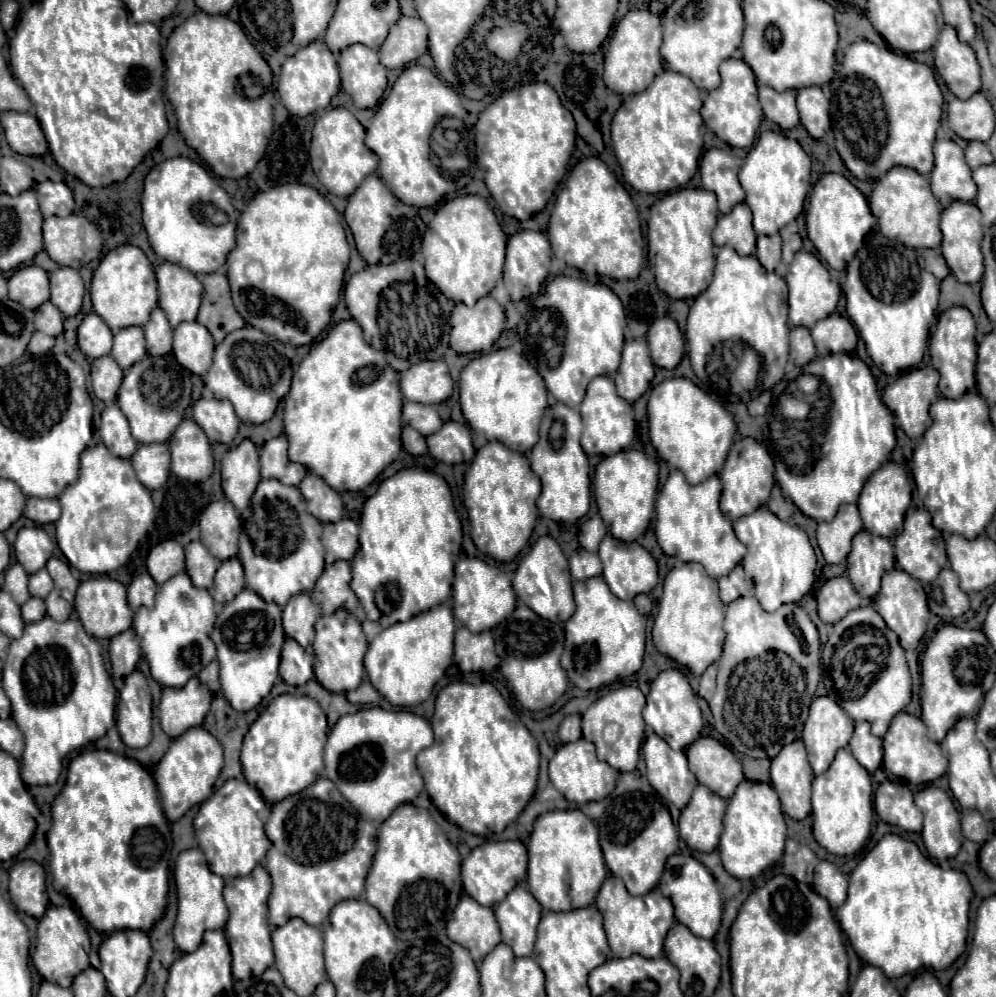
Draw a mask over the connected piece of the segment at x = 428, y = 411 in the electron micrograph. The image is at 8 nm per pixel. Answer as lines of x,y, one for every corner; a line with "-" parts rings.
406,401
402,409
402,423
414,427
422,435
432,435
436,429
440,429
442,419
432,405
416,405
412,401

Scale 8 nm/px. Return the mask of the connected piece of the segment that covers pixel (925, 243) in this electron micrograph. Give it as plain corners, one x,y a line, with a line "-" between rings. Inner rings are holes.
894,167
880,181
876,181
868,203
872,213
878,217
878,231
884,237
892,237
892,241
900,241
912,249
940,247
942,233
938,221
942,205
932,195
930,179
926,175
920,175
908,167

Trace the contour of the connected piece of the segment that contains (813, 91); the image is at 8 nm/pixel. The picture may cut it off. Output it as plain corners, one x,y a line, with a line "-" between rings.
804,87
796,91
798,99
798,111
800,111
800,123
806,127
806,131
820,139
830,129
830,101
822,93
820,87

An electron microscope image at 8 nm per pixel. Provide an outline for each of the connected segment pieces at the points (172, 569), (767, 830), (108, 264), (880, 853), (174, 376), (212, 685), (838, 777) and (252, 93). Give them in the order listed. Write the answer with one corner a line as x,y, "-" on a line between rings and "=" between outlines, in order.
172,539
162,541
150,551
146,565
156,585
162,585
170,577
184,573
184,547
=
744,779
738,785
734,797
728,799
724,833
718,845
724,869
736,879
758,877
766,867
774,865
782,857
784,843
786,843
786,823
776,791
768,783
=
120,245
108,251
94,271
90,295
94,311
106,321
112,331
148,323
150,311
156,307
158,301
158,291
154,269
142,249
134,245
=
884,835
850,873
848,899
836,909
836,919
842,931
848,935
858,957
868,965
880,967
886,977
896,979
918,969
948,969
964,953
970,899
972,887
962,871
944,871
940,865
922,855
912,841
906,841
900,835
=
172,355
152,357
138,361
124,371
124,381
118,391
118,405
122,413
128,417
132,437
138,443
152,443
152,441
168,441
174,433
176,425
186,417
186,409
192,405
192,381
190,371
184,369
=
212,661
208,667
204,667
198,673
198,679
212,691
218,693
220,691
220,681
218,681
218,661
=
840,749
830,769
815,776
812,781
811,816
814,839
834,855
854,857
861,853
871,835
873,792
868,771
852,757
848,749
=
198,11
196,15
188,17
182,25
178,25
170,39
168,39
168,51
170,51
170,59
166,63
166,97
168,101
172,103
174,107
174,113
178,117
178,131
182,133
182,137
186,139
188,147
196,149
196,153
200,155
202,161
206,161
212,171
218,175
218,177
226,177
226,179
240,179
240,177
246,177
254,167
256,163
260,161
260,157
264,155
266,151
266,143
268,139
272,137
272,125
274,125
274,119
272,119
272,71
268,67
268,63
264,61
264,57
256,51
256,47
248,41
248,37
244,35
244,31
240,29
238,23
234,23
232,19
228,19
226,15
208,15
208,13
202,13

